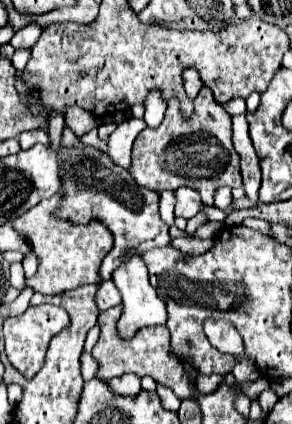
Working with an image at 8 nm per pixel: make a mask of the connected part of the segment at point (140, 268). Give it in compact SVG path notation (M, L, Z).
M134 253L128 261L124 261L112 275L112 281L116 283L116 287L122 293L122 305L124 305L124 313L122 319L118 323L118 331L124 339L132 337L138 329L148 327L148 325L166 325L166 305L164 301L158 297L156 289L150 285L148 281L148 271L146 265L142 261L142 257L138 253Z

